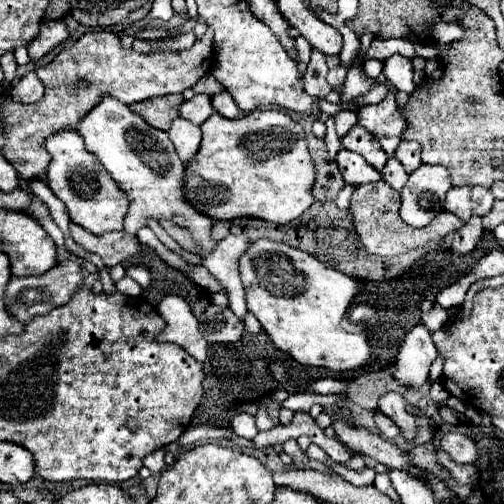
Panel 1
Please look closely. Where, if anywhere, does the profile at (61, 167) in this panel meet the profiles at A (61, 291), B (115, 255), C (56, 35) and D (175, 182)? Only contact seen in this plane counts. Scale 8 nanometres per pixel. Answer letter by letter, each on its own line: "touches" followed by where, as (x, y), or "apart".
A: apart
B: touches (92, 232)
C: apart
D: touches (108, 174)

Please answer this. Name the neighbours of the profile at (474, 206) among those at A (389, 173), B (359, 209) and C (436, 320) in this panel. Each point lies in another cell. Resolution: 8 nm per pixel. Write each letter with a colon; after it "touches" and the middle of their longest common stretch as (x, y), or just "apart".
A: apart
B: touches (454, 215)
C: apart

